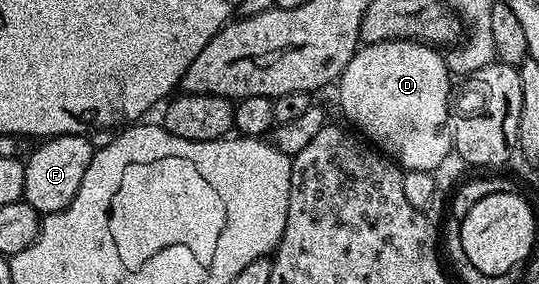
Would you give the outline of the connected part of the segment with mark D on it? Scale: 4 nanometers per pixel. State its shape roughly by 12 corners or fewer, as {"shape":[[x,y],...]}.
{"shape":[[371,42],[341,73],[344,121],[405,170],[453,150],[447,58]]}

